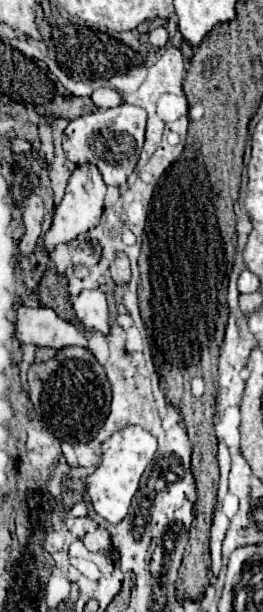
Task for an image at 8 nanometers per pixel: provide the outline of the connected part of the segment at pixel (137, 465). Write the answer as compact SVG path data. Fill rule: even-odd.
M125 426L101 444L101 452L103 456L99 466L95 468L95 472L85 476L85 492L91 500L93 510L101 518L105 518L111 524L119 524L129 512L131 500L139 490L139 480L143 472L157 454L157 438L141 426Z

